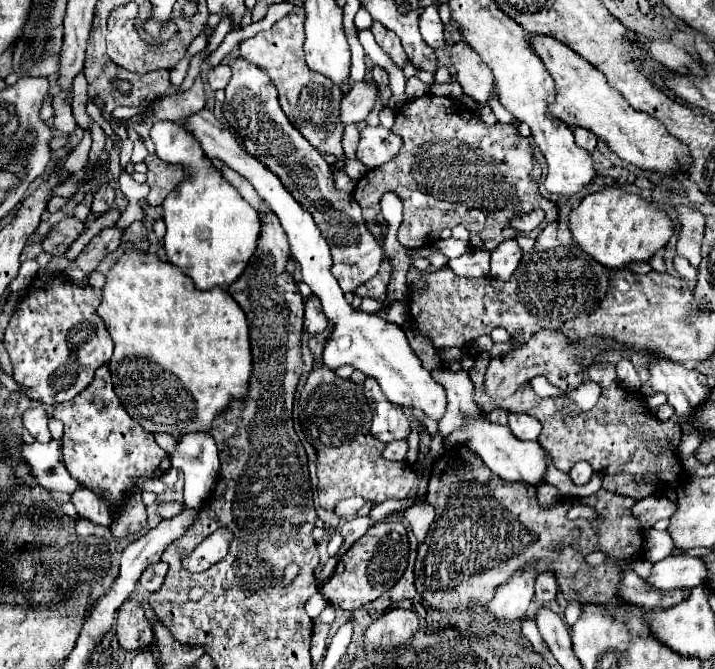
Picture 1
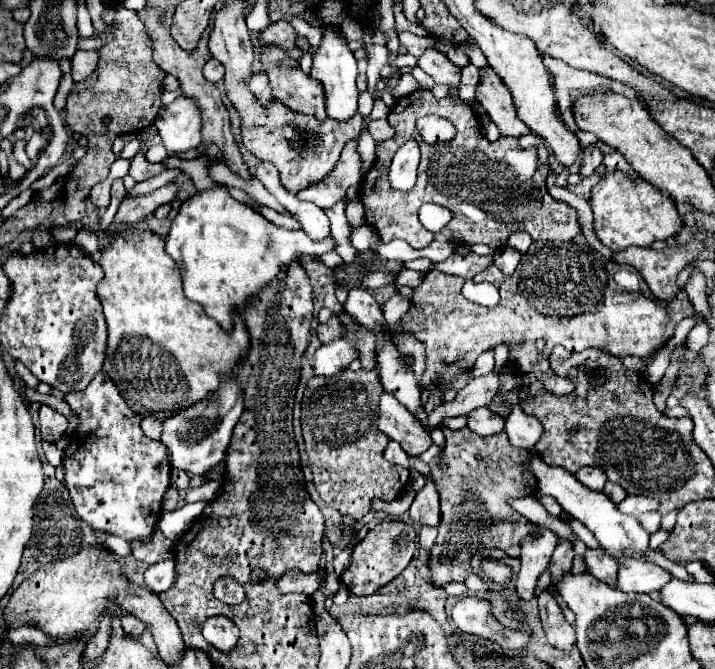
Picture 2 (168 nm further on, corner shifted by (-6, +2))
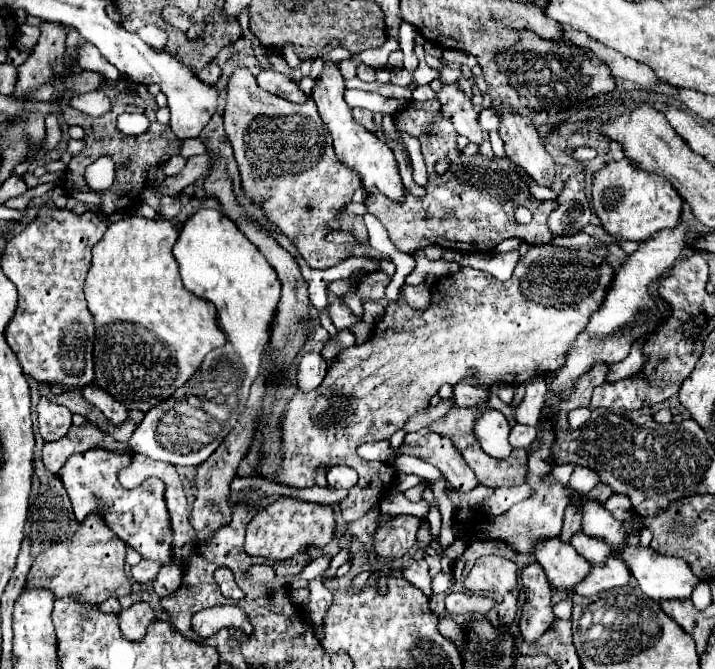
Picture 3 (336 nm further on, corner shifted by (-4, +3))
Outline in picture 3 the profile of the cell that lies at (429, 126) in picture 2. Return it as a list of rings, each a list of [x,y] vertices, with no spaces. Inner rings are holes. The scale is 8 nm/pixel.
[[[458,82],[442,84],[438,90],[438,100],[442,104],[440,116],[454,124],[456,132],[460,136],[466,136],[470,142],[480,144],[480,154],[494,156],[488,140],[488,132],[484,132],[478,124],[478,112],[474,110],[470,98],[464,94],[464,90],[458,86]]]

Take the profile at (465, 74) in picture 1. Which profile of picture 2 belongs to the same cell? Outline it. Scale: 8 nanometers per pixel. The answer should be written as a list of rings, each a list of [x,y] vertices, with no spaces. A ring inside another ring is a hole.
[[[486,69],[480,75],[480,83],[476,89],[476,99],[496,123],[500,135],[506,137],[520,137],[530,133],[526,123],[522,123],[514,111],[514,101],[510,89],[502,83],[502,79],[492,71]]]

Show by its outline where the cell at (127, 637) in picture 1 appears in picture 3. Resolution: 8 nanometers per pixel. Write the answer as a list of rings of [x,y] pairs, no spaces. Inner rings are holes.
[[[138,602],[120,612],[120,630],[128,640],[140,640],[146,634],[146,626],[154,620],[152,608],[146,602]]]

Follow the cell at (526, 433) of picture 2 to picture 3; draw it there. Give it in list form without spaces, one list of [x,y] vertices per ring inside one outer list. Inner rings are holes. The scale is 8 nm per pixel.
[[[516,424],[510,430],[510,444],[512,444],[512,448],[526,448],[526,446],[532,444],[534,438],[536,438],[536,430],[532,426]]]

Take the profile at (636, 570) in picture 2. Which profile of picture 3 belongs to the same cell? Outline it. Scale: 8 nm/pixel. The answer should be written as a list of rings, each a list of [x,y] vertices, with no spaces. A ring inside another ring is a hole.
[[[610,556],[608,562],[602,562],[600,566],[590,568],[590,574],[586,576],[584,582],[580,582],[576,586],[576,592],[584,594],[584,596],[594,596],[594,594],[610,590],[610,588],[628,586],[630,578],[632,578],[632,574],[630,574],[628,566],[620,558]]]

